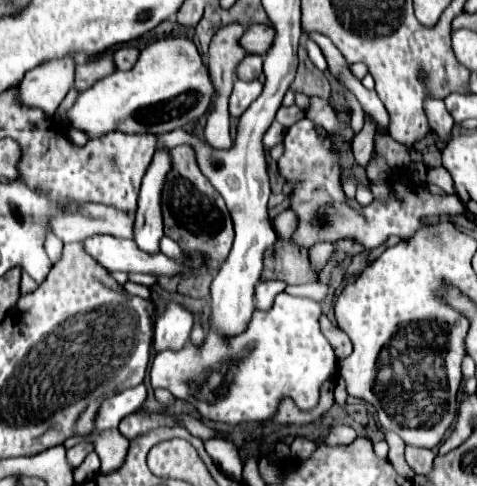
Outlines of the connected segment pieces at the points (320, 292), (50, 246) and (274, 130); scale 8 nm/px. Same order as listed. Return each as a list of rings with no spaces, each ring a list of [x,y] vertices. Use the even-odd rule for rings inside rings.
[[[318,281],[318,283],[306,283],[306,285],[290,285],[286,293],[296,295],[296,297],[312,297],[316,301],[324,301],[328,295],[328,285]]]
[[[48,235],[46,237],[46,251],[48,251],[48,257],[52,263],[56,263],[60,257],[62,257],[62,241],[56,239],[54,235]]]
[[[274,120],[271,126],[266,131],[266,137],[262,137],[262,143],[264,143],[264,149],[270,151],[272,147],[280,145],[282,139],[284,139],[285,128],[276,120]]]

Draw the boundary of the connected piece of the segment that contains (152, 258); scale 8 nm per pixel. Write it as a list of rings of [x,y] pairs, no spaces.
[[[92,235],[82,241],[82,247],[108,271],[134,271],[152,275],[182,273],[182,269],[166,255],[148,255],[144,251],[138,251],[132,239],[120,239],[114,235]]]

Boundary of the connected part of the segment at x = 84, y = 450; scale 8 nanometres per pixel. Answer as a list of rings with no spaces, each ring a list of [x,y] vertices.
[[[86,439],[86,441],[80,441],[78,445],[74,445],[72,449],[68,449],[68,461],[70,461],[70,465],[72,467],[78,467],[84,459],[86,459],[86,455],[90,453],[90,451],[94,451],[94,445]]]

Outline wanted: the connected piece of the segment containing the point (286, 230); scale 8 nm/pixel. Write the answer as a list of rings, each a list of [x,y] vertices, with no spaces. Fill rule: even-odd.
[[[292,209],[282,211],[282,213],[278,213],[278,217],[272,219],[272,227],[274,227],[274,231],[278,233],[280,239],[290,239],[292,233],[296,231],[296,227],[298,227],[298,217]]]

